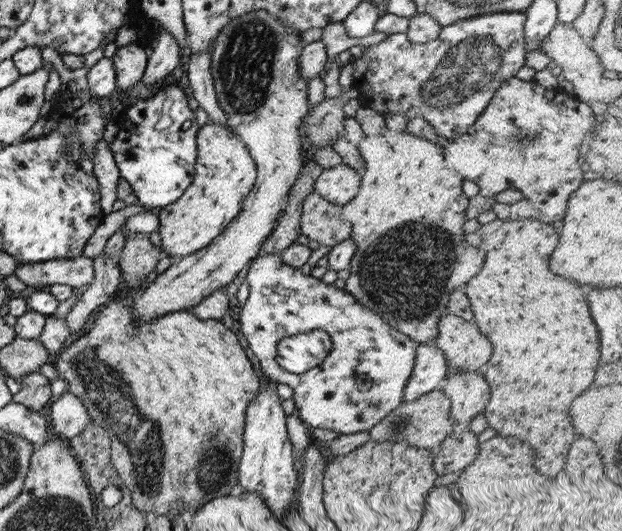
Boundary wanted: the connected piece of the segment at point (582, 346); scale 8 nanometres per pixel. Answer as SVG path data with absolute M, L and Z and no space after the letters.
M495 218L465 235L470 248L478 247L486 253L482 269L464 289L478 331L492 343L492 357L480 370L489 387L489 400L482 413L498 435L519 439L532 447L534 467L542 475L556 475L562 469L568 447L576 438L574 429L568 427L568 405L592 383L598 363L598 331L590 319L582 289L548 271L548 257L556 247L556 233L550 225L530 218Z

